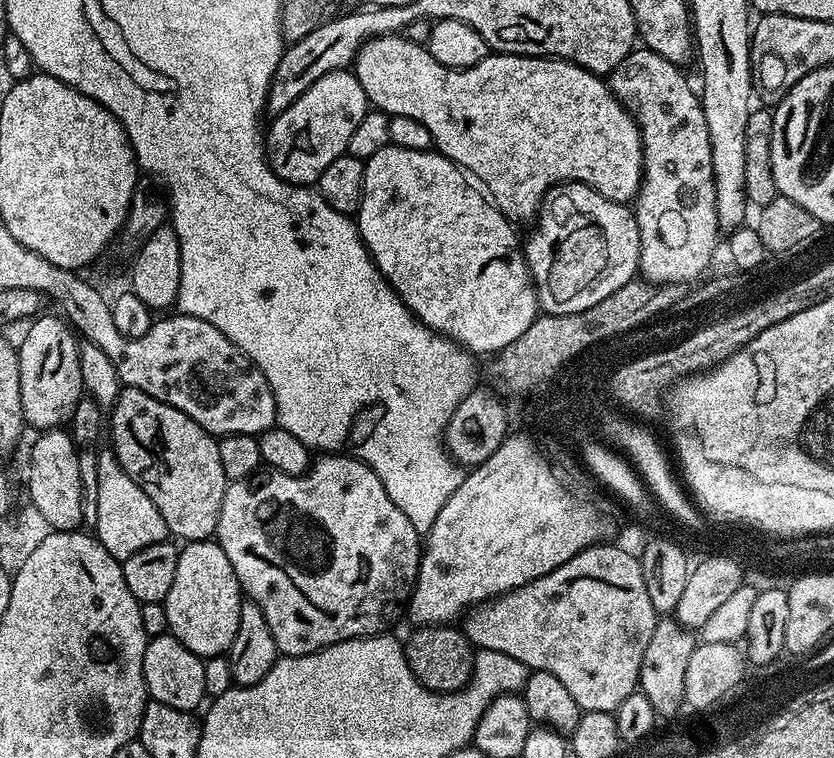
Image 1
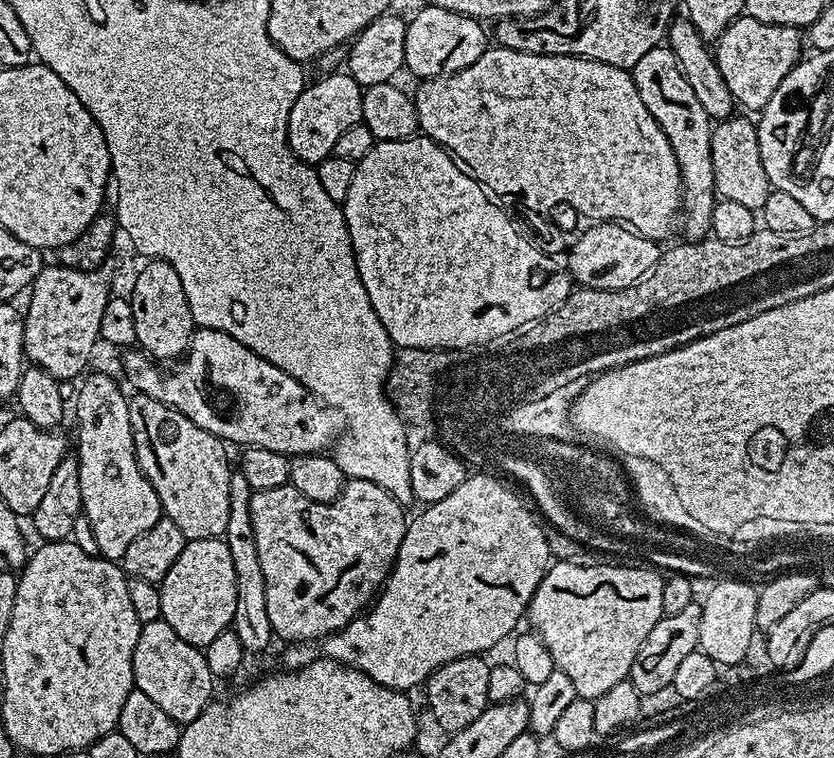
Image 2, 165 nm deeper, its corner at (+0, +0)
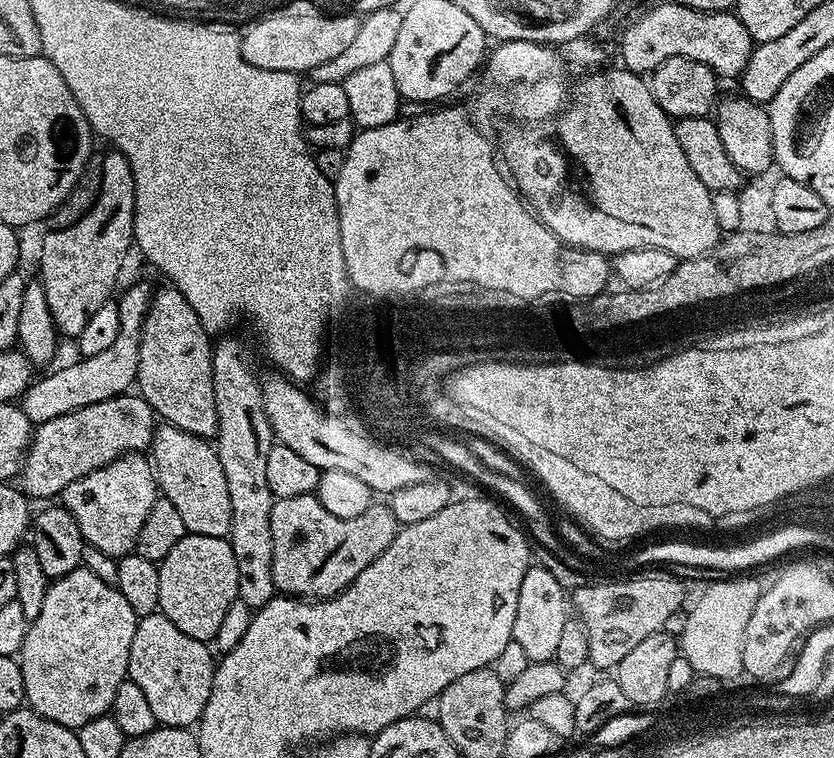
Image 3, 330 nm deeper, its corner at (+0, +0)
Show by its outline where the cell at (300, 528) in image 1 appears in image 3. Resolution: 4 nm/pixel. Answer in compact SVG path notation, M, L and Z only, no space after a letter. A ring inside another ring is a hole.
M314 494L276 500L270 510L270 538L274 542L272 573L277 593L311 601L336 596L387 550L401 527L380 502L358 518L334 518Z

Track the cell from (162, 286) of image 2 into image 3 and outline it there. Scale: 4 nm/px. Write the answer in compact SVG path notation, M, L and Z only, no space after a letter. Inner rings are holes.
M171 286L164 288L153 295L143 322L135 387L163 423L212 438L218 426L212 377L214 344L181 292Z

